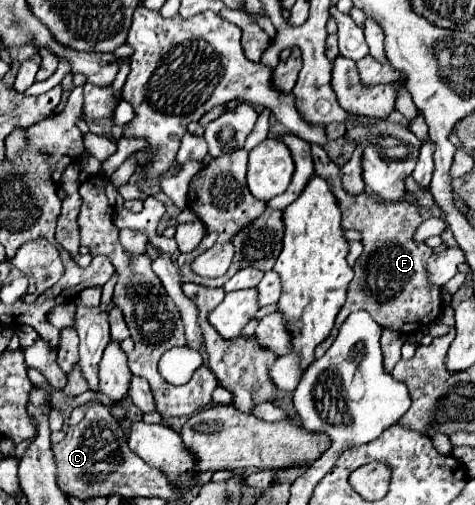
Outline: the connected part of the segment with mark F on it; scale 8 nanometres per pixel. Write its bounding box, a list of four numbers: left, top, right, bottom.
[311,144,443,358]

